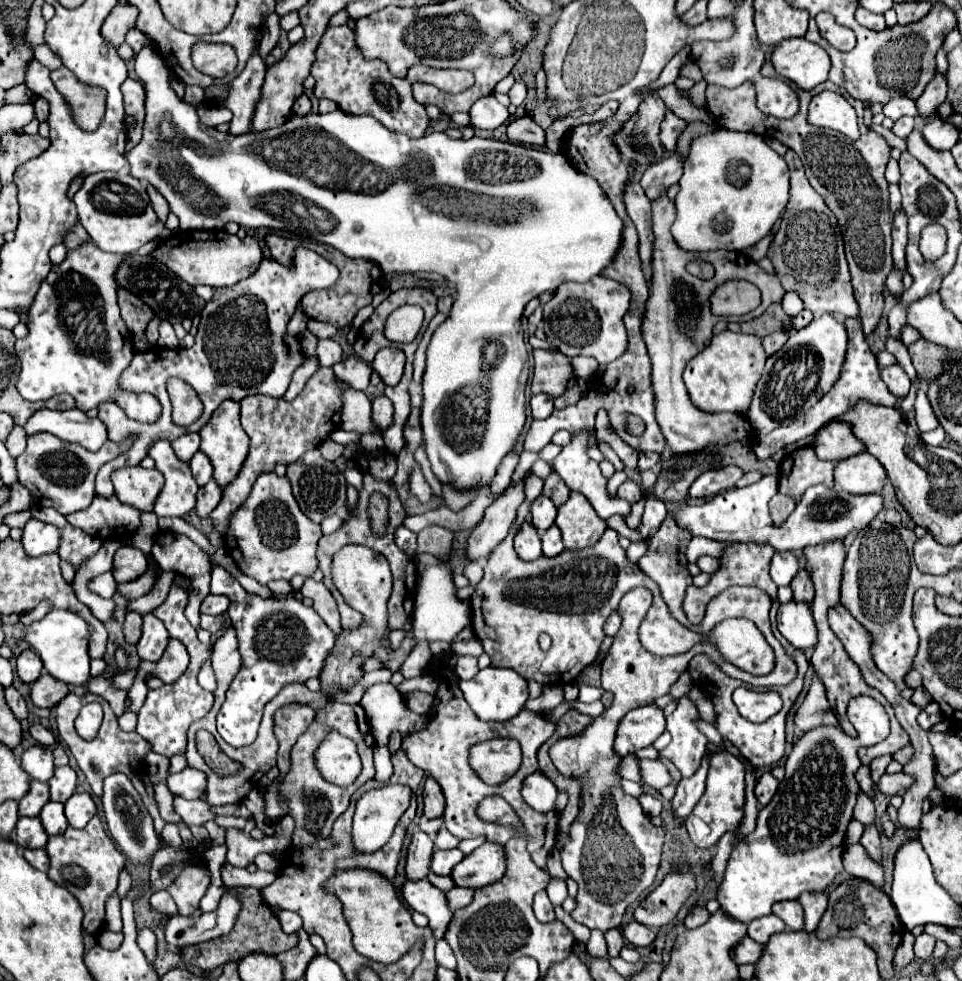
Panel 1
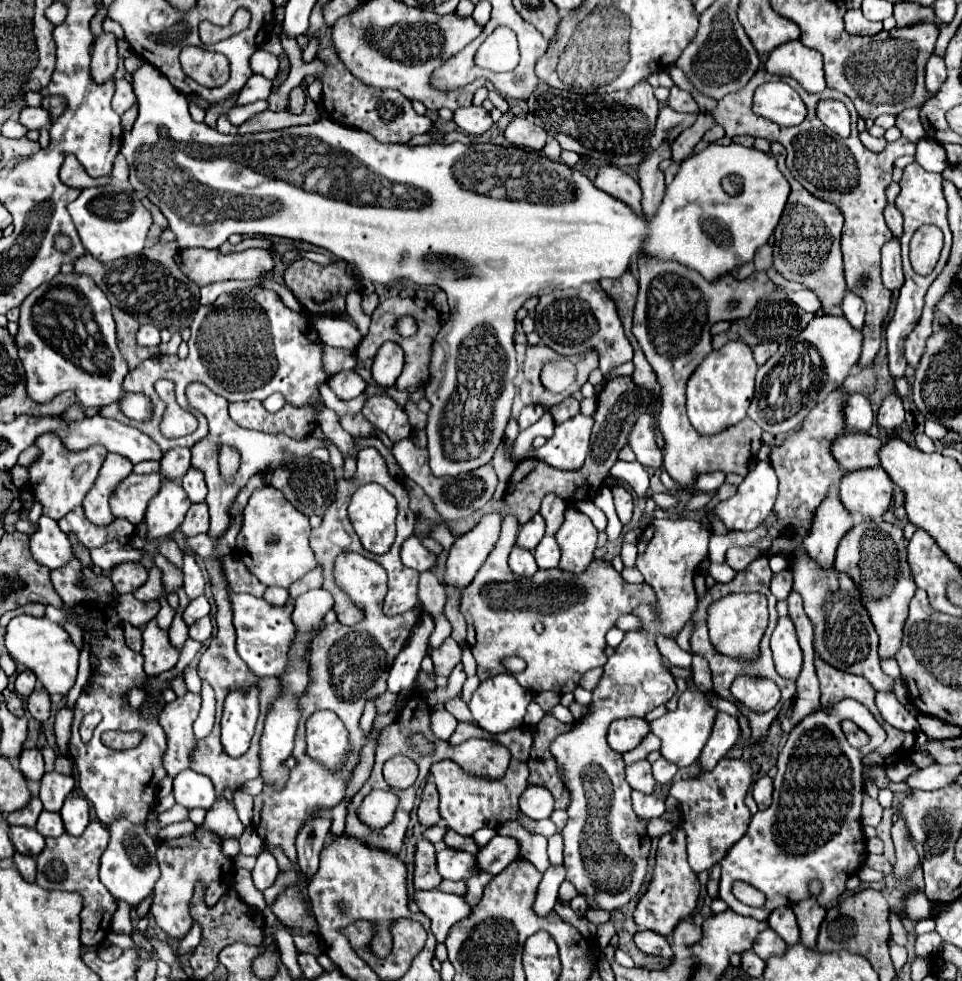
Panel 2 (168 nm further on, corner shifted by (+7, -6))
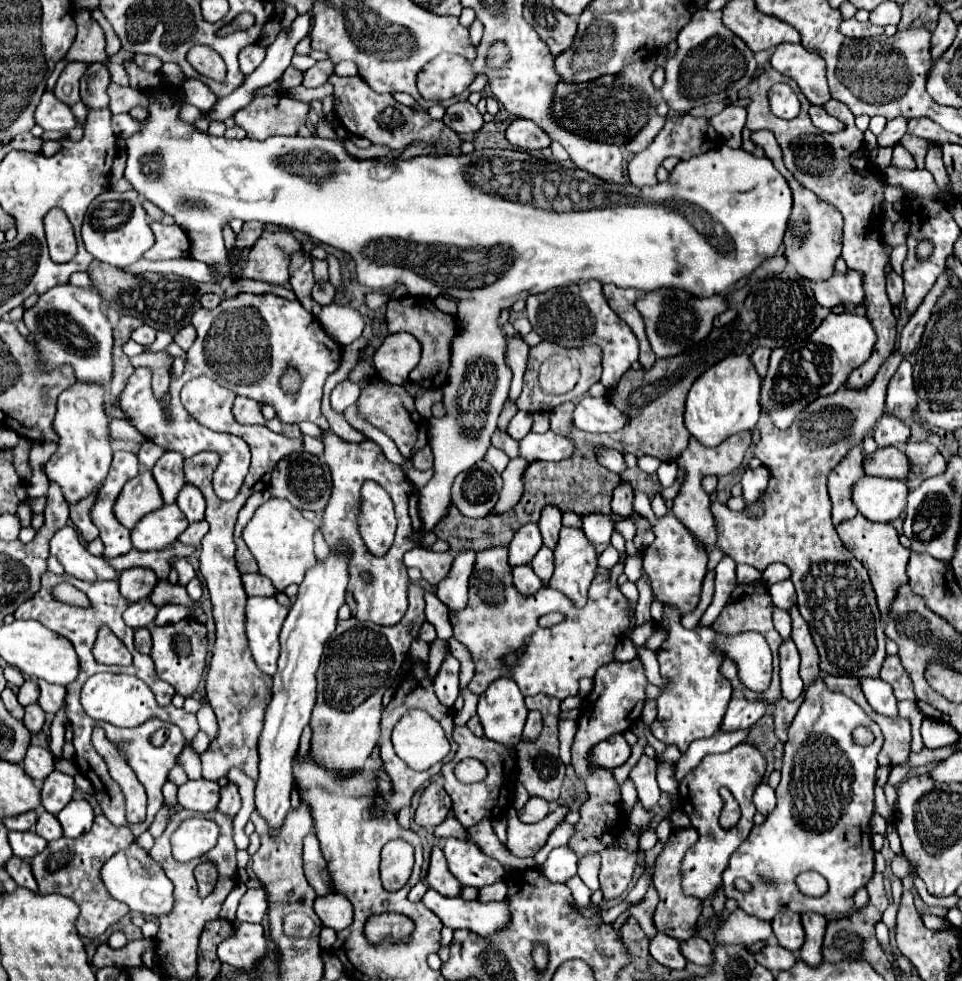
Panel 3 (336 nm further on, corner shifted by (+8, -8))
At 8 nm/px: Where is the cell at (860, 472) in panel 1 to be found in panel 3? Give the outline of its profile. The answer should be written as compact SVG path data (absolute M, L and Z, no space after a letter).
M865 476L853 488L857 510L871 522L893 522L907 508L909 488L903 480Z

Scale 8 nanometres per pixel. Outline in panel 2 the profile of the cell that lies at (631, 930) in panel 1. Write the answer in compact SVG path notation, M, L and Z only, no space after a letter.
M640 930L634 934L634 944L646 952L646 954L654 954L654 956L664 956L664 958L670 958L672 956L672 950L668 946L668 942L664 940L664 936L656 934L656 932L650 932L650 930Z

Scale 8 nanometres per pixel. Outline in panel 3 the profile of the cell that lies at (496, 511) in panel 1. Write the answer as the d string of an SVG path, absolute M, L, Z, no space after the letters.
M459 552L455 556L455 564L451 568L451 576L437 586L437 598L449 608L449 612L459 612L467 606L467 586L469 576L473 572L475 552Z

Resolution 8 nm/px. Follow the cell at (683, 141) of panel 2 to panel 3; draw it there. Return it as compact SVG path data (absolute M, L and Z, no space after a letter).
M727 106L721 114L713 116L713 128L721 132L721 136L727 140L727 146L739 148L741 146L741 130L745 126L747 108L743 106Z

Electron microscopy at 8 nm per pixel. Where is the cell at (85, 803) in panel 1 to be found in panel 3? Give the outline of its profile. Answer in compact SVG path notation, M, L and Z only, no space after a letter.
M71 800L59 814L57 820L63 828L63 836L79 838L83 832L91 830L93 824L93 808L87 800Z

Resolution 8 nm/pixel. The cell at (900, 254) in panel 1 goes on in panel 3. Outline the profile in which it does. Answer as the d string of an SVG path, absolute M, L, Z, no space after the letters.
M895 272L887 276L887 296L893 306L899 306L903 300L903 278Z

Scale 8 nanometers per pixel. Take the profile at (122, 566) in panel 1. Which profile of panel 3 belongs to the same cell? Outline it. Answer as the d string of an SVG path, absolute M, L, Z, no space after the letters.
M129 568L121 572L119 586L121 586L121 594L129 602L139 602L151 596L153 588L157 586L157 576L149 568Z

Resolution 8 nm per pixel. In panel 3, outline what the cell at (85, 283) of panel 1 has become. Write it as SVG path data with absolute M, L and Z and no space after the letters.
M73 284L55 286L51 292L45 292L33 308L25 310L23 322L35 336L39 354L43 356L43 368L71 364L77 380L109 386L113 372L113 334L107 316L101 312L101 298L93 292L93 288L79 288Z

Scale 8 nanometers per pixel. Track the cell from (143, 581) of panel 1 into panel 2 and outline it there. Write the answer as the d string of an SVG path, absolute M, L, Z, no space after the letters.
M154 566L148 570L148 580L136 588L134 592L134 598L138 600L154 600L154 598L160 598L162 594L162 582L160 582L160 570L156 570Z

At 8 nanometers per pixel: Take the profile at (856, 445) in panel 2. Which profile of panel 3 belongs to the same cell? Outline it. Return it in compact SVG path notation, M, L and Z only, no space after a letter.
M895 446L879 448L875 452L875 456L867 456L865 472L869 476L907 480L909 472L911 472L911 464L901 448L895 448Z

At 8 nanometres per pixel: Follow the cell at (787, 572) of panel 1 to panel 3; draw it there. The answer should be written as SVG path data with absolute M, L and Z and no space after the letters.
M783 580L783 582L777 582L769 588L769 594L773 598L773 604L777 608L783 608L783 610L789 610L795 602L797 602L797 596L795 596L795 588L791 584L791 580Z

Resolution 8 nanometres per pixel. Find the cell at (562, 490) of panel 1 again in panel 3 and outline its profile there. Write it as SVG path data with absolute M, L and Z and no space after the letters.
M545 508L543 516L539 520L539 528L541 528L541 536L543 536L543 544L547 548L555 548L557 540L559 540L559 530L561 530L561 512L557 508Z

